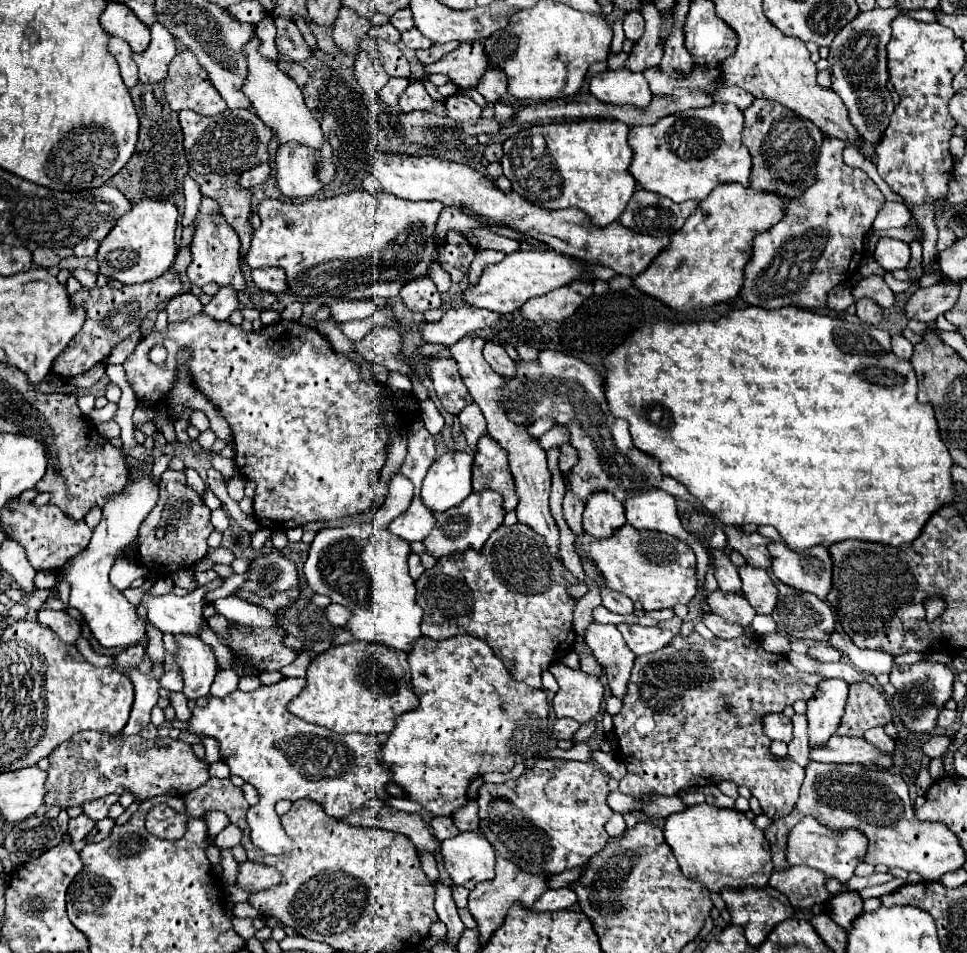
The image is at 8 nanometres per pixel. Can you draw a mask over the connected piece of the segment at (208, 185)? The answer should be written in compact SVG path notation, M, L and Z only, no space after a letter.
M189 170L189 176L199 184L203 196L213 198L213 200L219 202L225 220L235 228L235 232L241 238L241 256L245 256L245 252L249 250L249 238L253 234L253 228L247 222L249 220L249 212L251 212L251 194L247 190L243 190L243 188L237 186L237 178L239 176L237 174L229 174L229 176L221 176L221 174L193 174L191 170Z

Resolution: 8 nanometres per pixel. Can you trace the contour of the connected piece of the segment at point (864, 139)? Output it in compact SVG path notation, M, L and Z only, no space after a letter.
M875 8L859 12L833 40L829 52L829 70L833 76L833 92L837 92L849 110L849 122L859 132L859 148L863 144L881 142L881 134L889 126L889 118L895 110L893 98L887 90L887 42L891 38L891 20L899 16L899 8Z

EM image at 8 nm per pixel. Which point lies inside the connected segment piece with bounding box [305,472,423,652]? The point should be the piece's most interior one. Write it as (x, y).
(362, 567)

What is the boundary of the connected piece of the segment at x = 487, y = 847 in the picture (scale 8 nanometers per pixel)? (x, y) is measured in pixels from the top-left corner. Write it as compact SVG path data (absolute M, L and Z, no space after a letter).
M463 832L441 842L441 858L451 880L467 890L495 878L493 846L479 832Z

